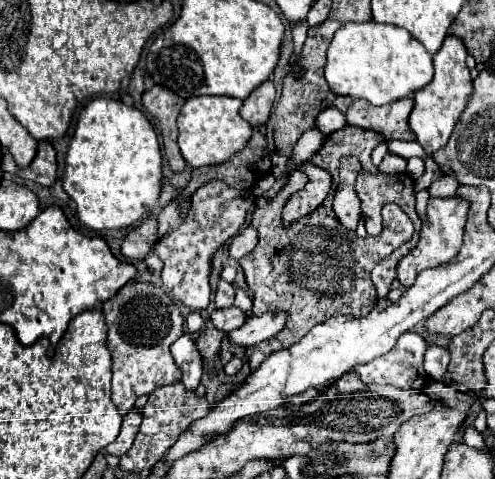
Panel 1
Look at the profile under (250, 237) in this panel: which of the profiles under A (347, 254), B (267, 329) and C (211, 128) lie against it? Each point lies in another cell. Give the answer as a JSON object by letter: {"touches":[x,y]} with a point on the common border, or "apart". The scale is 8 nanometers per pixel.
{"A":{"touches":[255,244]},"B":"apart","C":"apart"}

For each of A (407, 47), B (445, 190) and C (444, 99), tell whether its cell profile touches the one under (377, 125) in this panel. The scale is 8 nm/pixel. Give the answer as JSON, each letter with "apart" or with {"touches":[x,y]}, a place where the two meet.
{"A":{"touches":[381,105]},"B":"apart","C":{"touches":[409,118]}}

